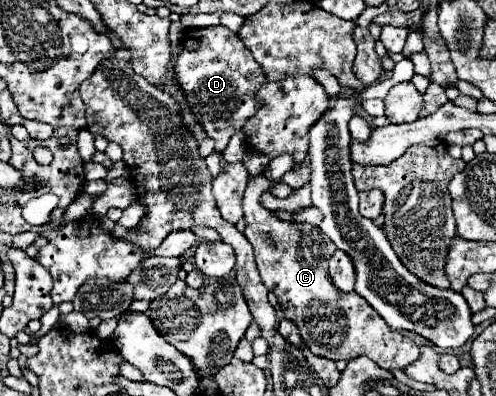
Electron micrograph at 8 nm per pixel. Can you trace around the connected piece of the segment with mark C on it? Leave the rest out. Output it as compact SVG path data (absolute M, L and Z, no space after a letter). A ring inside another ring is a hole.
M263 173L249 177L241 201L247 221L243 233L255 249L255 261L265 287L269 291L273 287L279 305L287 307L287 311L283 311L285 317L289 317L299 327L299 333L309 349L315 355L333 361L349 361L359 355L367 355L385 369L405 369L409 363L413 363L419 357L419 347L409 337L389 329L383 317L377 317L377 313L373 313L373 307L369 307L361 295L357 295L355 291L341 293L331 283L327 263L337 249L333 241L329 241L329 237L325 237L319 227L295 227L289 221L281 221L275 211L269 211L261 205L261 195L273 185L277 183L267 179ZM263 233L269 233L275 243L269 245Z

